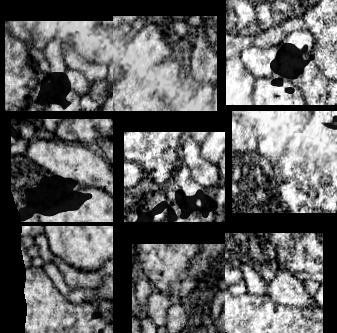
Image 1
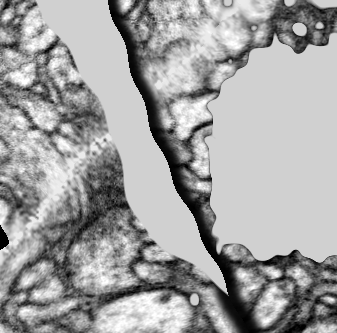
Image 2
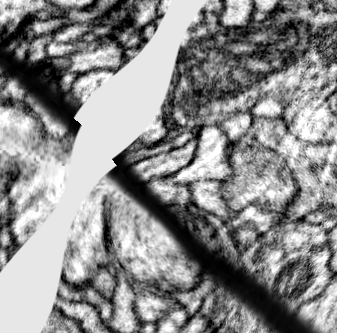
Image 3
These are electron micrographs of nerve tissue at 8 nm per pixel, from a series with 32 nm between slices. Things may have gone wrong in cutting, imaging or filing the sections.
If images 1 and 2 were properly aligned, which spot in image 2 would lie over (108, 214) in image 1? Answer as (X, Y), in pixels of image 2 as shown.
(157, 301)

